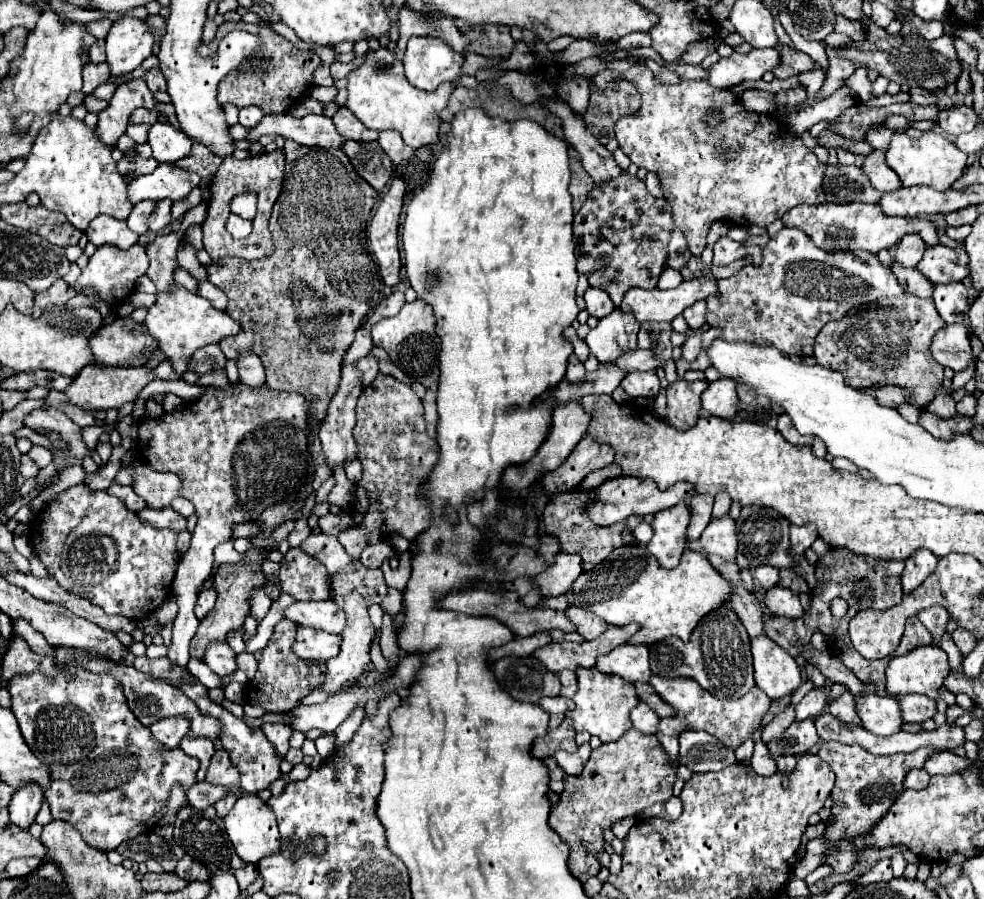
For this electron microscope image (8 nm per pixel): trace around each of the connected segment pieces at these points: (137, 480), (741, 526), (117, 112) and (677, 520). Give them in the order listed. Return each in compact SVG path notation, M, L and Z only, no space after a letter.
M133 454L130 465L134 474L134 492L142 496L148 506L170 506L172 500L180 496L182 480L170 472L154 472L145 461L138 460L139 457L139 454Z
M760 506L742 508L742 516L736 520L738 552L746 556L746 560L750 562L750 568L756 568L760 564L778 566L778 562L780 562L780 568L794 568L794 572L798 572L808 582L808 588L812 590L812 588L816 588L814 568L808 566L804 556L802 558L788 556L788 528L790 528L790 522L772 508L760 508Z
M134 78L134 80L120 84L114 96L110 98L108 108L100 112L100 120L96 126L100 140L104 144L116 144L118 138L126 132L130 114L136 108L152 109L154 106L158 106L160 112L169 114L169 123L180 129L173 105L159 102L154 98L142 78Z
M684 502L660 510L654 514L654 536L648 542L648 552L658 560L662 568L674 568L686 548L686 526L690 522L690 510Z

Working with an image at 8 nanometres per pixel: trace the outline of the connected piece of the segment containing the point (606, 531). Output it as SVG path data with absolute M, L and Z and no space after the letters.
M562 492L556 500L548 502L546 508L544 508L544 514L542 514L542 520L544 520L544 530L548 536L554 536L560 544L560 550L566 552L566 554L578 554L582 556L582 568L584 570L592 570L596 564L600 564L614 548L618 546L624 546L620 534L624 528L630 528L634 530L642 518L640 516L632 516L616 526L610 526L610 528L600 528L600 526L594 526L588 516L584 514L584 504L586 504L586 496L588 492L580 492L580 494L570 494L570 492Z

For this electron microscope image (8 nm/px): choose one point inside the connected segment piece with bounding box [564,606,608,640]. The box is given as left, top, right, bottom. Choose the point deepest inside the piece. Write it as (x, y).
(587, 625)

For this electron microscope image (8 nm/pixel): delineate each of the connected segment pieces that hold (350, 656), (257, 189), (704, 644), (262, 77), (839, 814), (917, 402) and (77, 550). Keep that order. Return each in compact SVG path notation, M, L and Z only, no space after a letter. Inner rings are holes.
M354 562L352 566L346 566L342 572L334 574L332 588L334 588L334 602L344 608L348 624L346 630L342 632L344 640L340 646L340 654L326 662L326 680L316 688L320 692L326 692L328 696L334 696L338 690L346 688L352 678L360 678L366 664L370 662L370 642L374 636L374 624L368 618L368 606L380 604L380 600L386 594L382 570L370 570L360 562Z
M280 150L276 152L264 152L246 160L236 160L232 156L226 156L224 162L220 164L216 176L210 182L210 200L208 200L208 214L206 220L202 224L202 232L204 232L204 250L208 252L208 256L212 260L218 260L222 256L240 256L246 260L254 260L254 258L264 258L268 256L274 246L270 240L270 232L268 232L268 218L272 212L272 206L282 190L282 174L284 174L284 154ZM244 192L254 192L258 196L258 212L252 220L252 232L248 238L244 240L234 240L230 236L230 232L226 230L226 220L230 216L230 202L234 196L244 194Z
M726 604L712 610L706 618L698 622L690 640L684 644L680 638L670 636L662 642L650 646L650 668L652 674L674 678L688 676L694 678L704 690L712 692L718 698L740 698L750 692L754 686L754 668L750 638L746 628L734 610Z
M224 22L220 28L248 30L248 32L256 34L262 40L268 42L266 44L266 52L268 52L266 66L250 68L250 70L238 68L238 70L230 72L224 78L224 82L218 86L218 102L220 104L232 102L238 108L258 106L266 114L270 114L270 112L284 112L296 100L300 100L300 96L304 96L304 92L312 84L312 72L322 64L322 60L318 58L318 54L314 54L312 50L300 50L300 48L296 48L292 42L288 42L286 38L282 38L280 34L276 34L268 26L256 26L256 24L244 24L244 22Z
M824 742L816 752L822 760L830 764L836 774L836 786L832 790L832 822L826 824L826 840L828 844L836 844L842 840L854 842L858 836L868 836L874 824L886 816L894 800L904 792L904 778L908 770L922 768L924 760L934 754L932 748L920 748L910 754L894 754L894 756L874 756L866 752L866 748L844 746L834 742Z
M904 296L898 300L878 300L850 310L840 322L828 322L816 336L814 358L820 366L842 372L846 384L852 388L872 388L872 386L886 386L886 384L912 388L910 404L914 404L916 408L924 408L926 404L932 402L934 388L940 386L944 378L942 376L944 366L940 366L928 352L930 340L940 328L944 328L944 320L938 316L932 298Z
M76 484L60 492L42 512L38 512L28 526L28 538L32 540L36 556L42 560L50 576L62 584L62 588L94 600L94 604L104 608L106 614L120 614L130 620L140 620L166 602L180 560L176 550L178 534L174 530L154 528L140 522L138 516L122 504L122 500L104 490L94 492L84 484Z

